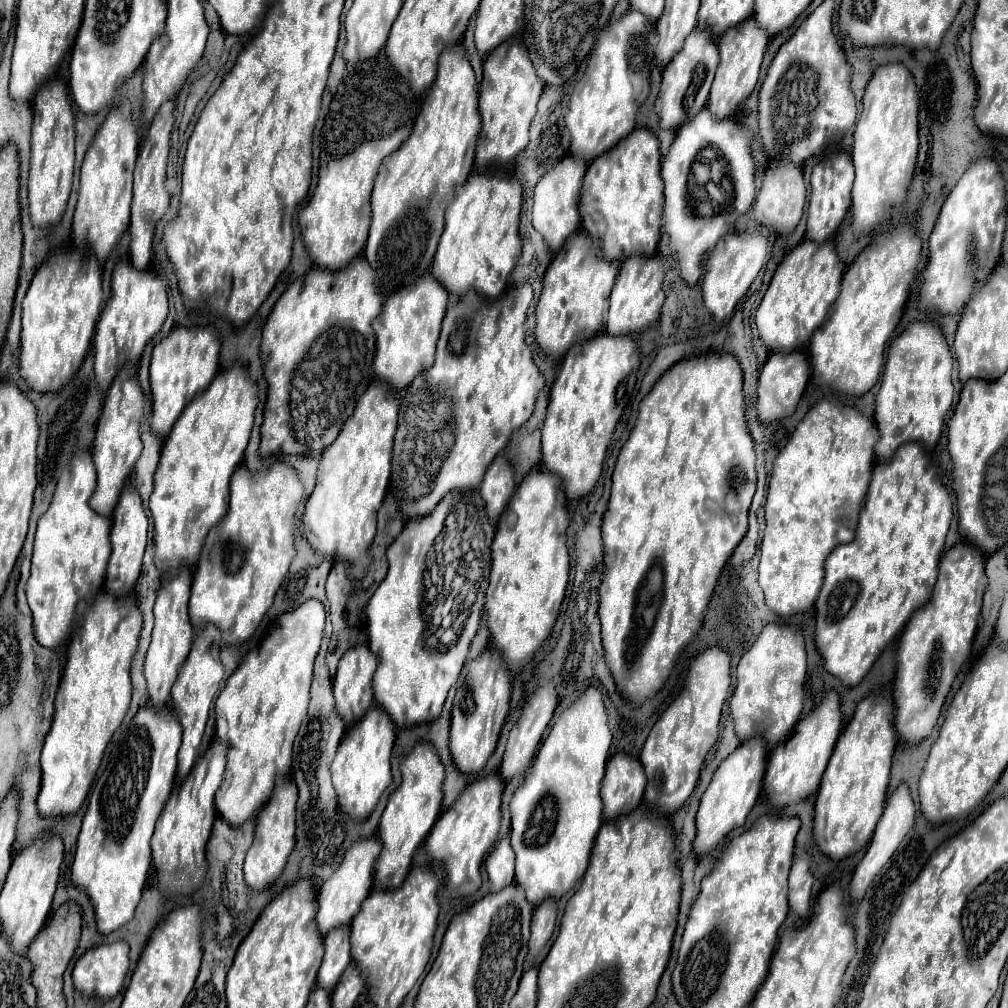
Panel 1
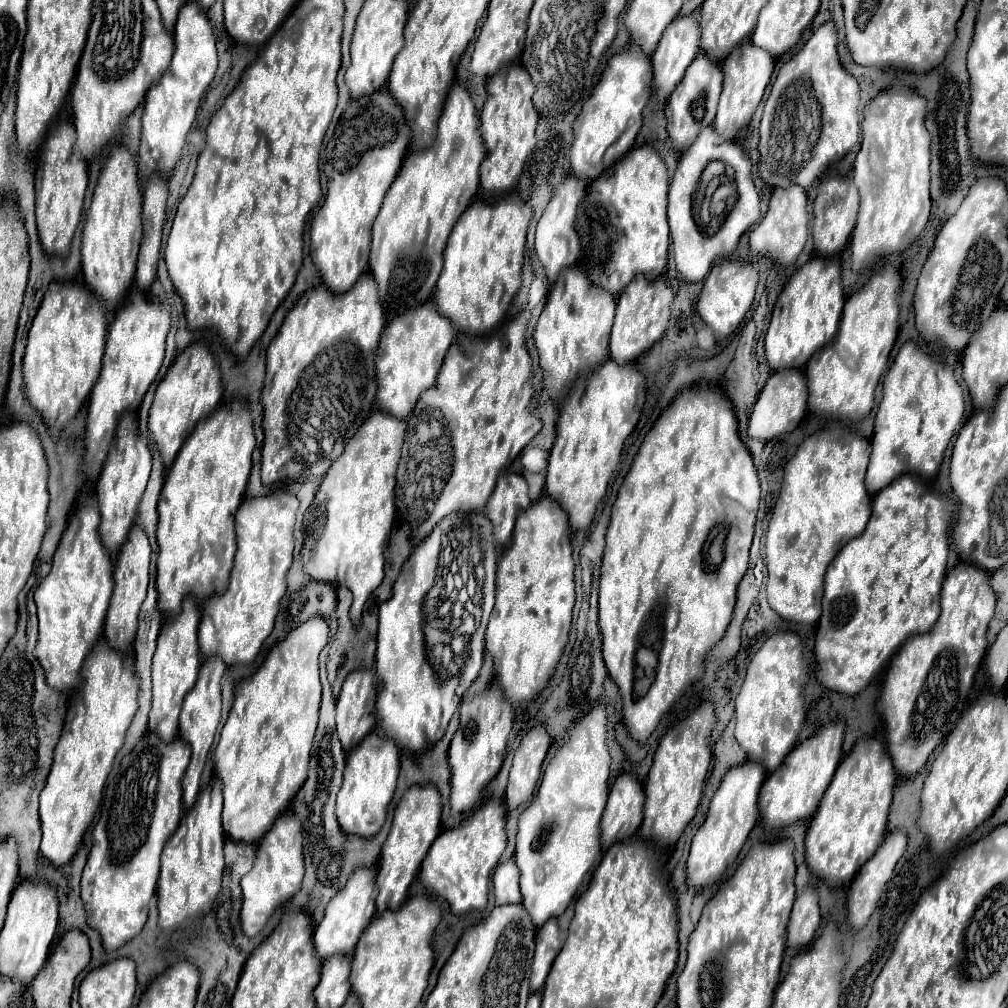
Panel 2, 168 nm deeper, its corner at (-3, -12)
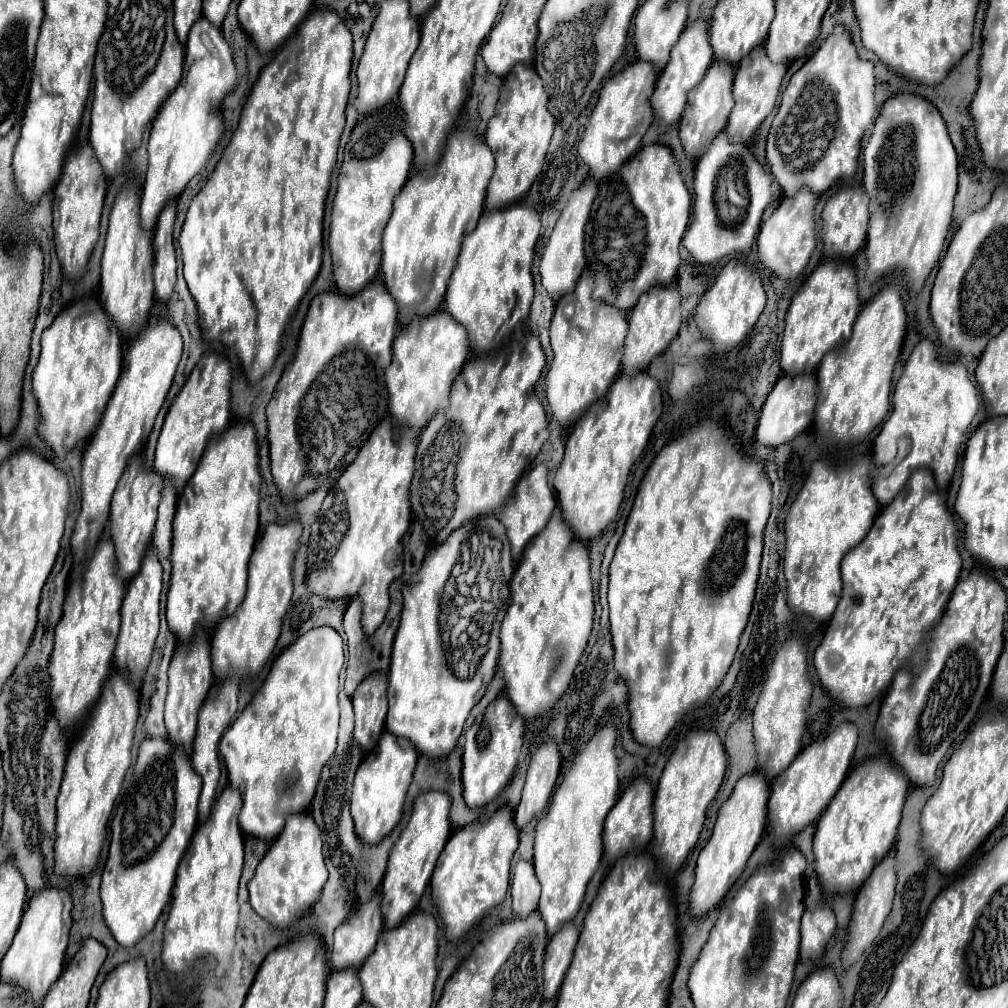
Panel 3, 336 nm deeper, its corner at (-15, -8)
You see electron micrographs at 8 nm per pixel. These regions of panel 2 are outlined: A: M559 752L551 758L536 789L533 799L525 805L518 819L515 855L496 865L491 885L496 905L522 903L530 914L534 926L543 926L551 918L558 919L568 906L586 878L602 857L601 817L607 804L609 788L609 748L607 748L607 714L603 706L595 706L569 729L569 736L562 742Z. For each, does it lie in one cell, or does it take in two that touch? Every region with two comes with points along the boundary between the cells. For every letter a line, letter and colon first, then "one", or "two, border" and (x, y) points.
A: two, border (514, 857), (513, 859), (519, 872), (519, 891), (522, 902)

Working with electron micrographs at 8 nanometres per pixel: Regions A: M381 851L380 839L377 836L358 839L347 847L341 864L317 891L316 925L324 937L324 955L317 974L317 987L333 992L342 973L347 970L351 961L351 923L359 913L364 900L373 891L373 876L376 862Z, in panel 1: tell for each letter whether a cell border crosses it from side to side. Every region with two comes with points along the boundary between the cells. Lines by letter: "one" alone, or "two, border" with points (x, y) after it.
A: two, border (350, 925), (339, 925), (323, 935)

